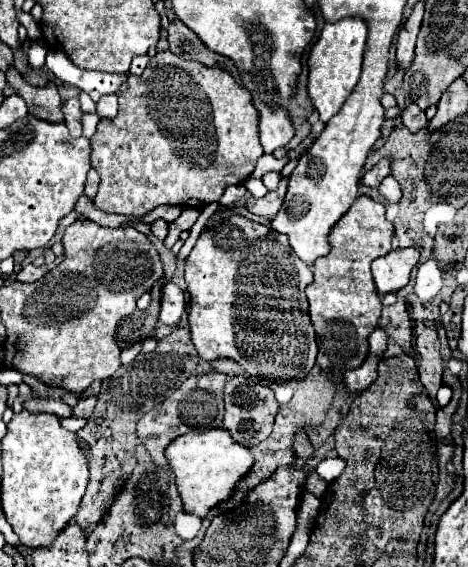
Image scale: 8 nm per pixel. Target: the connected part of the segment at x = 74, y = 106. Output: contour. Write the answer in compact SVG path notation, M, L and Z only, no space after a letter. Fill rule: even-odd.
M70 98L62 104L62 112L64 112L64 118L66 118L66 126L68 130L72 132L72 136L82 136L82 126L80 126L80 116L82 116L82 110L80 110L80 102L78 98Z

